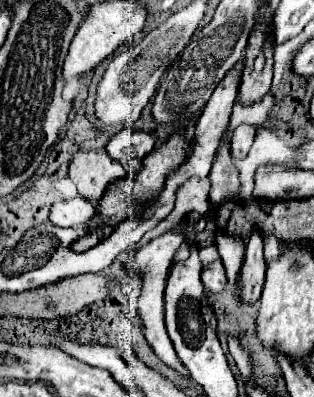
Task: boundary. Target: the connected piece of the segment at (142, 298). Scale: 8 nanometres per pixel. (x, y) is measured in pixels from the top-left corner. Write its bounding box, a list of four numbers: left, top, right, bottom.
[124,228,186,374]

